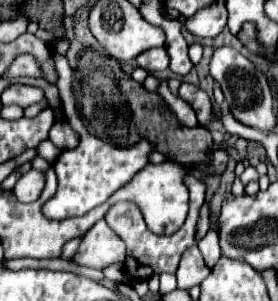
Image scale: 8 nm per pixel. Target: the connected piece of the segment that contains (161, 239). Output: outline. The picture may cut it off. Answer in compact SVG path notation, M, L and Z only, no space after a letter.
M193 175L185 177L185 185L187 185L189 195L191 195L191 207L189 207L189 215L187 215L187 221L185 221L183 229L179 229L179 233L173 233L173 235L155 235L155 233L151 233L147 229L145 221L143 221L143 215L141 215L139 207L133 201L119 201L117 205L109 207L109 211L105 215L105 221L127 243L125 269L133 279L149 279L153 273L175 273L183 251L197 243L195 241L195 229L197 229L199 209L205 201L205 185Z

